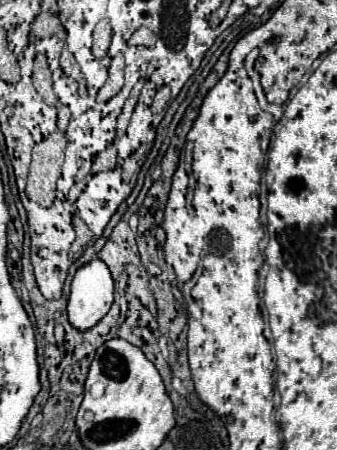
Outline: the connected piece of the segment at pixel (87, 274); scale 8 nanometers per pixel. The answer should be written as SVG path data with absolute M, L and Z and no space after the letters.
M94 258L78 268L68 296L68 320L76 330L94 328L114 302L114 282L108 266Z

